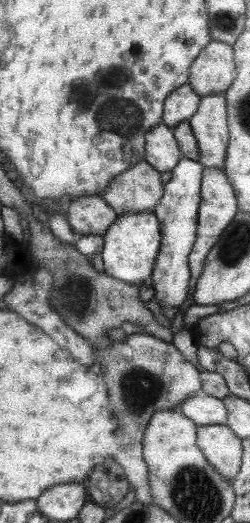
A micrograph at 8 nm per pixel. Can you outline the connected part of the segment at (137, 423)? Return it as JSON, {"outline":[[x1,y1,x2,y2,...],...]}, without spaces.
{"outline":[[133,333,125,340,113,341,105,347,93,346,93,349,96,361,103,365,105,384,109,386,109,394,113,394,117,420,121,422,121,430,117,432,117,438,121,438,121,454,115,454,115,460,124,468,130,490,135,491,136,501,143,506,151,506,154,497,152,482,143,454,148,422,155,413,171,410,201,391,199,370,183,358,172,342,147,333]]}

